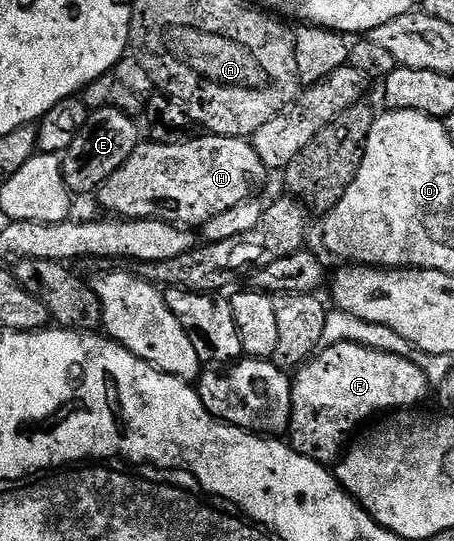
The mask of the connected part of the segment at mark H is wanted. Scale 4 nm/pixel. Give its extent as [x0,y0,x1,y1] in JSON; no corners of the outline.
[97,133,269,228]

